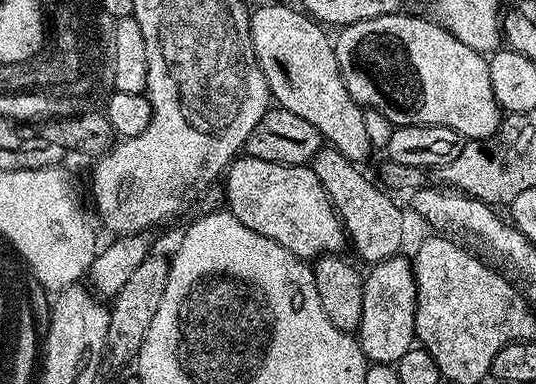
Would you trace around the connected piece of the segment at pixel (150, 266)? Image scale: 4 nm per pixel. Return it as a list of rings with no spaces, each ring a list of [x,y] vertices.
[[[164,256],[146,257],[130,278],[120,287],[109,306],[108,339],[106,340],[106,357],[114,365],[126,365],[137,358],[140,347],[144,343],[144,335],[148,335],[148,327],[152,327],[152,319],[160,308],[160,295],[164,295],[164,283],[170,270],[169,260]]]

